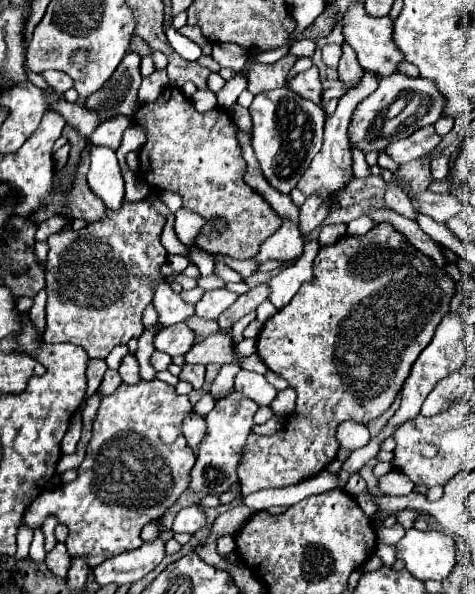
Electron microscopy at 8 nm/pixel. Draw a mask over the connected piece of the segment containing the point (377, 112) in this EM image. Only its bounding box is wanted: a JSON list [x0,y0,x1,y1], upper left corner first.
[348,73,442,153]

